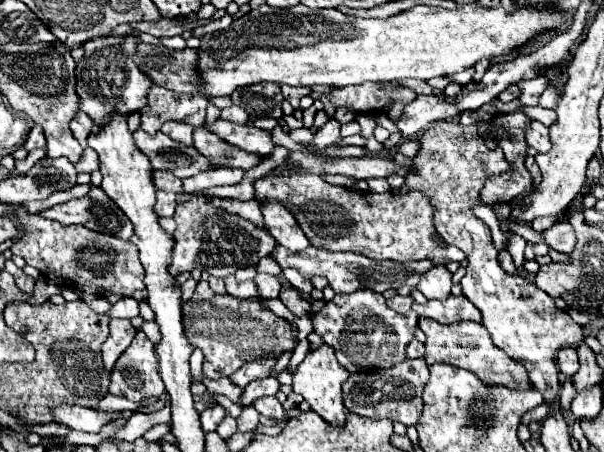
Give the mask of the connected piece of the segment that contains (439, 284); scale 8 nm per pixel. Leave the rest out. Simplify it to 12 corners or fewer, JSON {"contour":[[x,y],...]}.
{"contour":[[433,266],[417,288],[425,298],[445,300],[451,294],[451,272]]}

